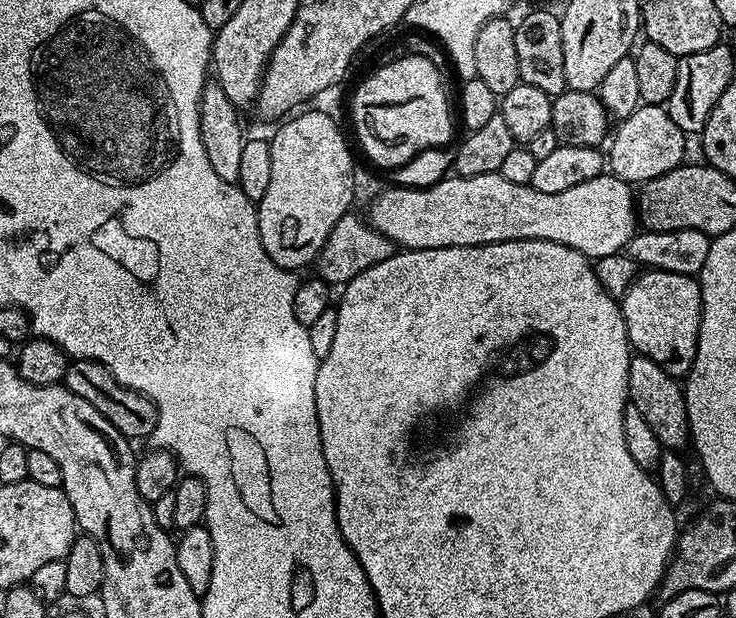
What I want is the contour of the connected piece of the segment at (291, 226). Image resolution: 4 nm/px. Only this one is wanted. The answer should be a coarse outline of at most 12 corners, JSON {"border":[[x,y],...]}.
{"border":[[324,112],[270,136],[256,209],[279,268],[311,265],[353,207],[352,152]]}

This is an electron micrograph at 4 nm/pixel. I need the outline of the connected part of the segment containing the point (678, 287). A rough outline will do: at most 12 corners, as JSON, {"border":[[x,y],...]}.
{"border":[[644,270],[619,301],[629,345],[687,377],[700,282]]}

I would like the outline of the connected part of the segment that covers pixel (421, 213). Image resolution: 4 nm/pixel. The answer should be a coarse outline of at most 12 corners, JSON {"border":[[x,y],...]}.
{"border":[[499,172],[389,186],[366,219],[404,250],[545,240],[593,261],[638,231],[633,185],[542,194]]}

